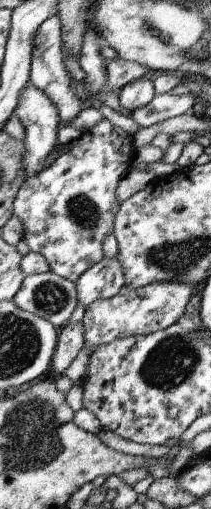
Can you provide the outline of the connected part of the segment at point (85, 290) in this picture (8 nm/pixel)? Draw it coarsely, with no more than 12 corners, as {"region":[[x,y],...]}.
{"region":[[102,257],[74,281],[77,304],[110,298],[123,284],[118,259]]}

